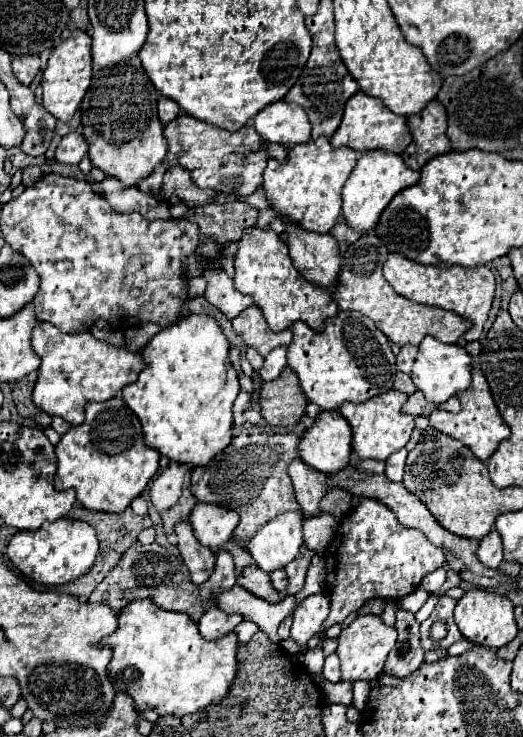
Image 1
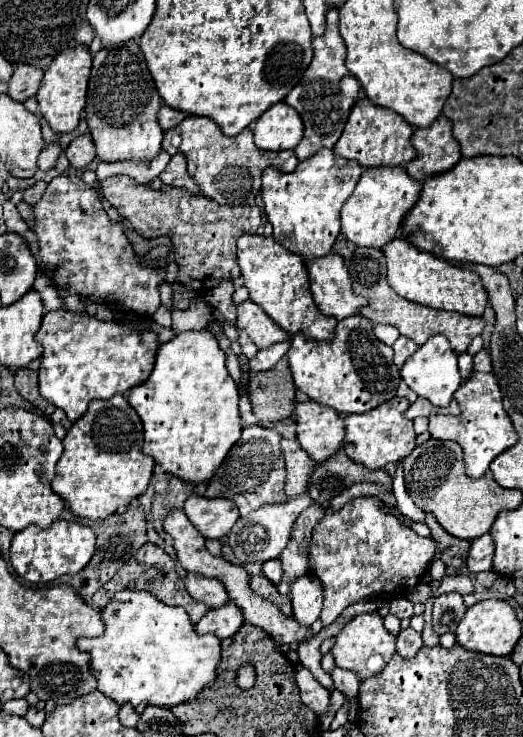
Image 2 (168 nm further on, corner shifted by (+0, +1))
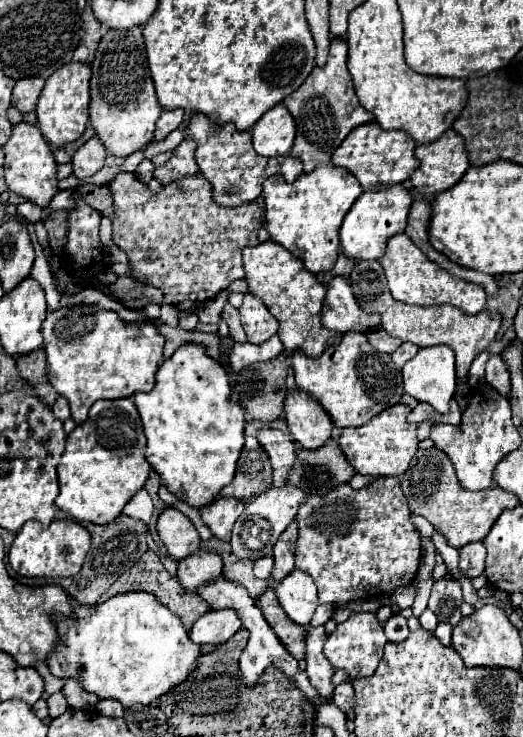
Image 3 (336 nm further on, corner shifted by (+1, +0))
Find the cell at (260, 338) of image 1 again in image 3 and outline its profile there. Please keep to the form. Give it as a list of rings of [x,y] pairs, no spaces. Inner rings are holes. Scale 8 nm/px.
[[[246,293],[246,299],[242,303],[240,321],[248,335],[250,343],[264,343],[272,335],[278,333],[278,321],[272,317],[272,313],[262,305],[262,301],[250,293]]]

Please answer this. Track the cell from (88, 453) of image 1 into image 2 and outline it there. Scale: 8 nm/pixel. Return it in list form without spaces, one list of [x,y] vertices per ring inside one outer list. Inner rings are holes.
[[[117,394],[109,400],[93,400],[63,438],[63,456],[57,462],[53,492],[61,496],[71,512],[79,518],[103,520],[141,496],[153,476],[155,460],[141,452],[143,424],[125,396]]]

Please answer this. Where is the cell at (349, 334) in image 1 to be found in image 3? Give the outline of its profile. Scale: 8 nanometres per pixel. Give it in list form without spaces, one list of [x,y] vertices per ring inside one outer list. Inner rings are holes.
[[[344,333],[342,341],[334,347],[328,347],[320,357],[308,357],[306,353],[292,353],[292,369],[296,375],[296,385],[300,391],[306,391],[308,395],[312,395],[324,409],[326,413],[332,417],[336,427],[358,427],[368,423],[374,415],[378,415],[380,411],[388,409],[390,405],[400,403],[400,397],[404,393],[402,387],[402,375],[390,369],[390,355],[380,355],[374,353],[372,347],[368,345],[366,333]]]

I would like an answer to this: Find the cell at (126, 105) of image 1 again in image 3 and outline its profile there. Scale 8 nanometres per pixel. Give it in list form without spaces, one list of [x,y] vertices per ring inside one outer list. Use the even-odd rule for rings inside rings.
[[[112,29],[100,39],[92,61],[90,97],[90,121],[108,153],[128,157],[154,141],[154,125],[162,107],[150,77],[142,29],[130,29],[128,33],[116,33]]]

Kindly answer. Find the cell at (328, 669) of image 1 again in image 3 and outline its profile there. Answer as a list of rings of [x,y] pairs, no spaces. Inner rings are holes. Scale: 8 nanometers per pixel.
[[[342,681],[336,689],[334,689],[334,695],[332,695],[336,707],[344,713],[352,711],[354,705],[356,705],[356,693],[352,689],[352,681]]]

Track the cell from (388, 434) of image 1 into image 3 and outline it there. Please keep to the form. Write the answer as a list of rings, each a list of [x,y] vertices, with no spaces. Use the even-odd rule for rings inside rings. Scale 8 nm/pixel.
[[[398,403],[398,405],[392,405],[386,411],[378,413],[376,417],[372,417],[368,421],[368,425],[342,429],[338,443],[340,443],[342,453],[348,459],[348,463],[352,463],[360,475],[388,477],[388,475],[402,475],[408,469],[410,459],[414,457],[414,453],[418,449],[416,427],[406,421],[408,413],[410,413],[410,407],[404,403]]]

